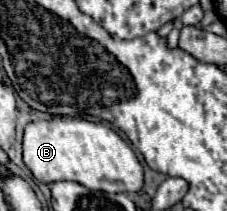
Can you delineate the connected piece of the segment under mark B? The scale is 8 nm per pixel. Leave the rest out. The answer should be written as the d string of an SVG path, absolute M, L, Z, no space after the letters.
M59 116L31 122L23 136L23 162L33 172L35 180L45 184L71 180L89 190L103 192L139 192L143 188L143 166L135 152L117 132L97 122Z

